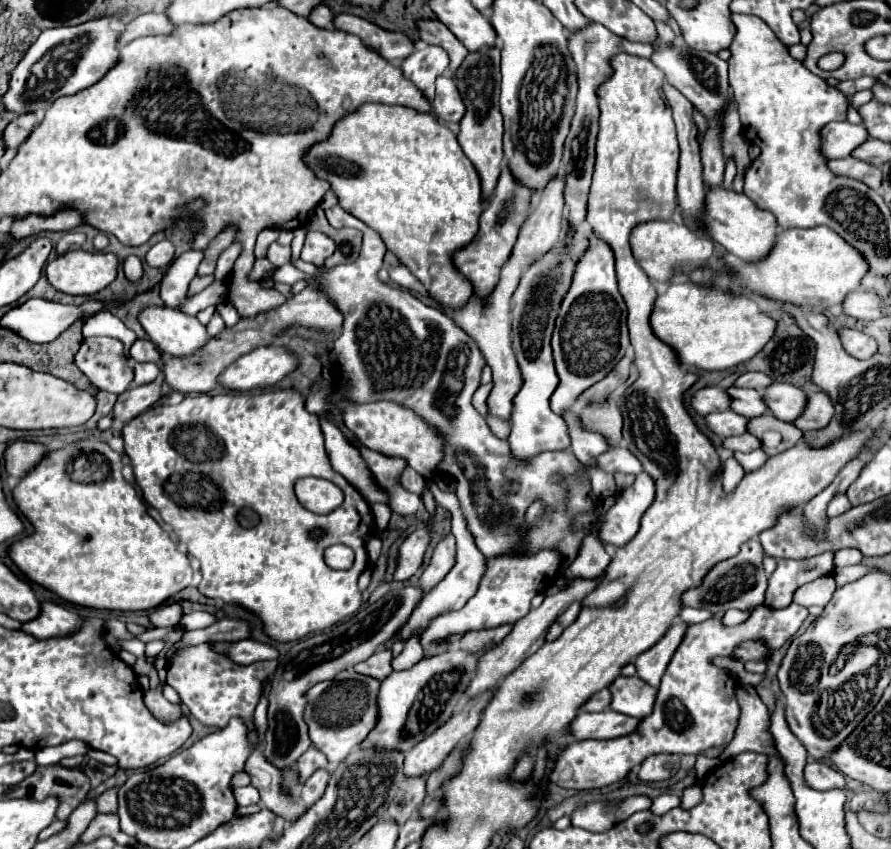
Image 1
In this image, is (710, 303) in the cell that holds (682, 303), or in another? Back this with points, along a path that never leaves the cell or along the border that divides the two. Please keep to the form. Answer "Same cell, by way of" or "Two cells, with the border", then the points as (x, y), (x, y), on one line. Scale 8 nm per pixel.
Same cell, by way of (700, 313)

